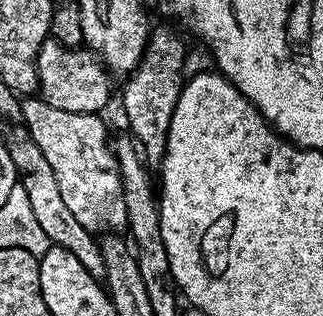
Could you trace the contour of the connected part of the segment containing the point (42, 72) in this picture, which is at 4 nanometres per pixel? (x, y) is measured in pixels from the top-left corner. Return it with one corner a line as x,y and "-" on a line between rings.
48,38
42,43
37,57
37,73
39,96
54,109
68,113
101,114
110,99
111,76
88,49
68,49
54,38

